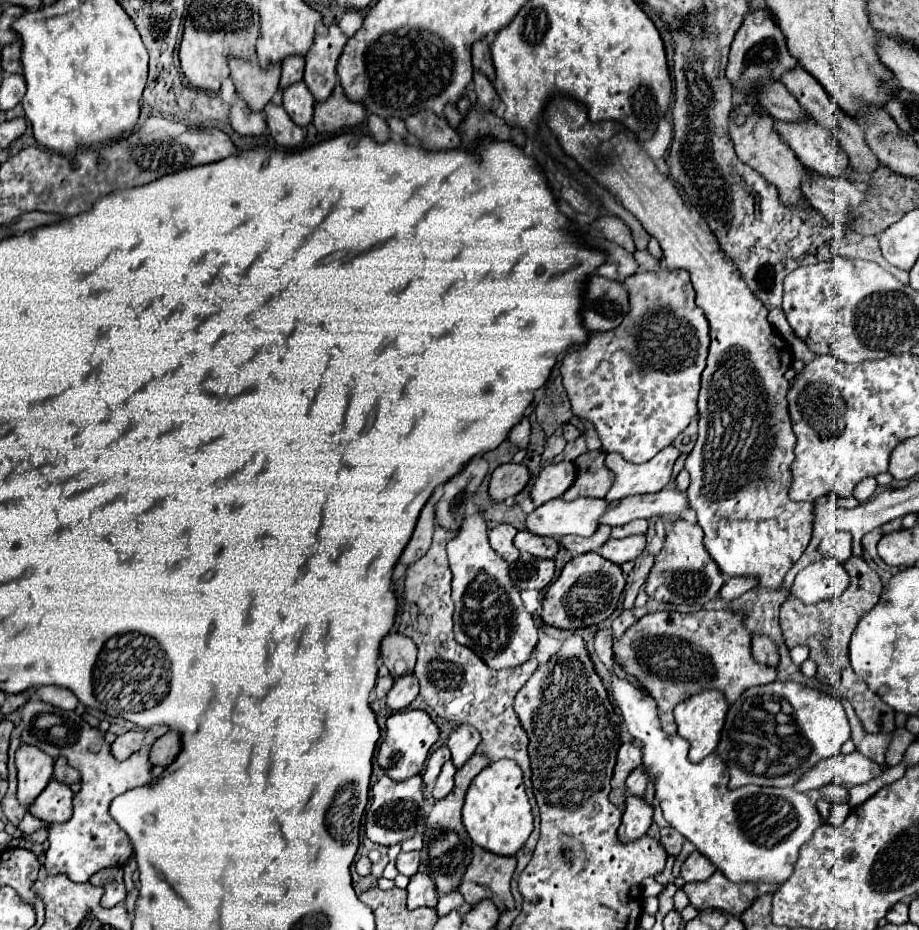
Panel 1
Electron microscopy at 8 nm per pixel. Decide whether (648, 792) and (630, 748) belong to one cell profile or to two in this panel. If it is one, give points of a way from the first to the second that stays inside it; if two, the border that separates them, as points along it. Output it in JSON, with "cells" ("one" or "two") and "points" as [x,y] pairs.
{"cells":"two","points":[[628,794],[626,778],[628,778],[628,776],[632,773],[632,770],[635,770],[639,765],[641,765]]}

